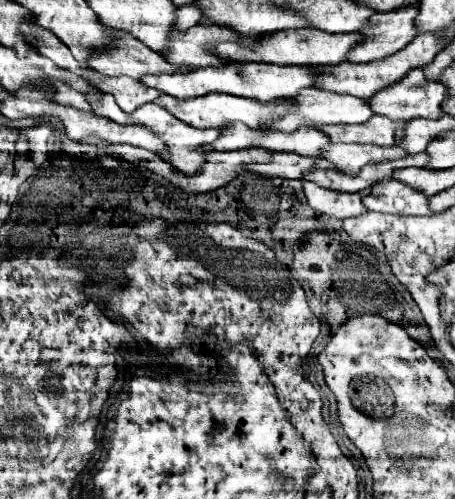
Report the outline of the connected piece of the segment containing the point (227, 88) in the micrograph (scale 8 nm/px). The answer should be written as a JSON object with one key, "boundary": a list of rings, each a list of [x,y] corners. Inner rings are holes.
{"boundary":[[[230,63],[224,67],[204,67],[194,69],[192,73],[182,75],[156,75],[156,77],[142,77],[144,85],[152,85],[172,97],[178,99],[192,99],[202,97],[208,93],[232,93],[238,97],[248,97],[254,101],[272,101],[272,99],[292,99],[298,95],[300,89],[314,87],[318,75],[312,67],[304,65],[270,65],[270,63]],[[252,95],[278,95],[278,97],[252,97]]]}

